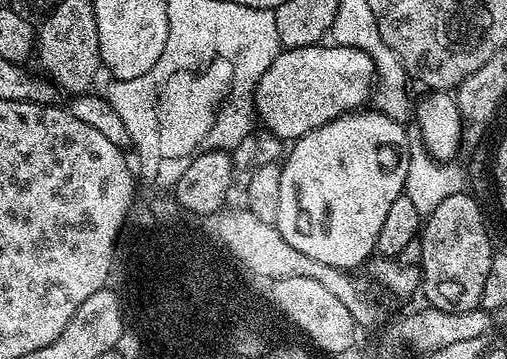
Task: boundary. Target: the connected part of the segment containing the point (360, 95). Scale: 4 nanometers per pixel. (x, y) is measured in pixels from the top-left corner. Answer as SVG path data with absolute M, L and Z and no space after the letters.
M322 42L302 48L282 50L275 58L275 62L267 66L267 72L263 74L263 78L259 78L257 92L253 96L253 107L256 119L260 121L265 130L272 132L282 142L296 142L301 136L306 136L311 130L335 118L364 109L368 105L365 103L368 100L370 103L374 92L373 63L367 54L363 54L363 50L339 48L332 42Z

